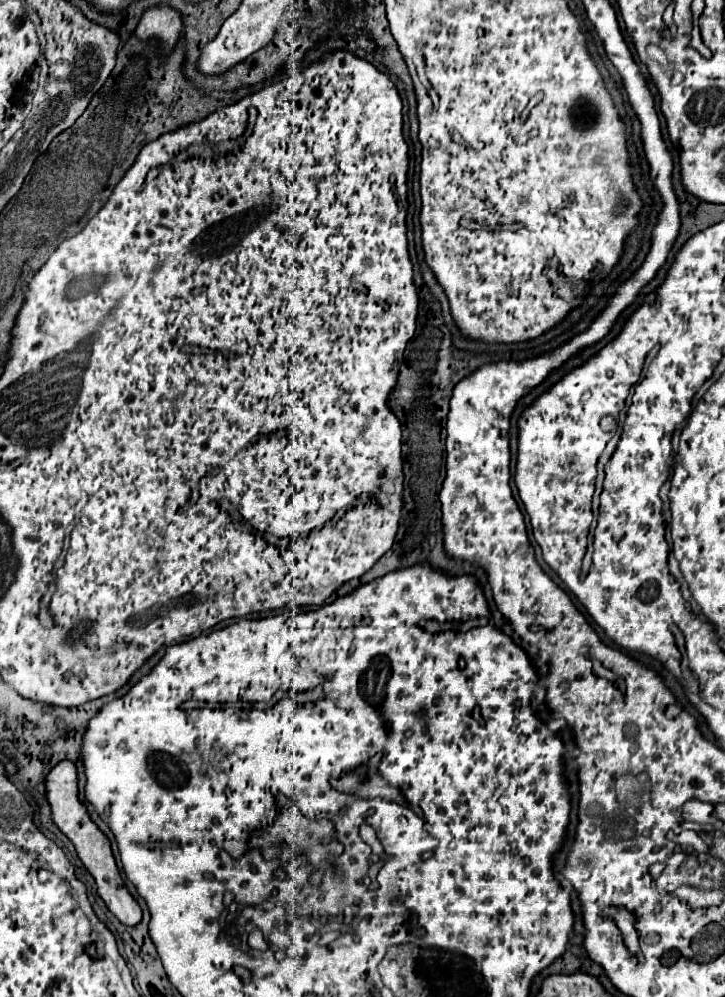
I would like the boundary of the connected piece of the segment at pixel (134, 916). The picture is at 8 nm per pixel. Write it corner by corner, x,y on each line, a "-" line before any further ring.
59,762
49,774
47,774
47,800
51,804
53,812
53,822
59,826
59,830
73,842
79,858
83,860
85,868
91,872
91,876
97,882
97,892
111,910
113,916
117,916
119,922
125,926
137,926
143,918
141,908
137,900
131,896
131,892
125,888
125,882
117,870
109,838
97,828
97,824
89,818
87,808
79,800
79,784
77,784
77,768
73,762

